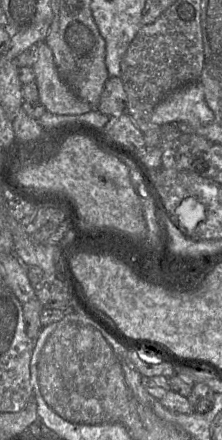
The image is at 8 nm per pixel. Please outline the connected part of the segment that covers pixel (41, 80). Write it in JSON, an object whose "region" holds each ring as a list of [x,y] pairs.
{"region":[[[44,41],[39,48],[38,60],[33,65],[39,100],[48,112],[57,115],[80,115],[92,111],[92,106],[79,99],[61,79],[53,52]]]}

